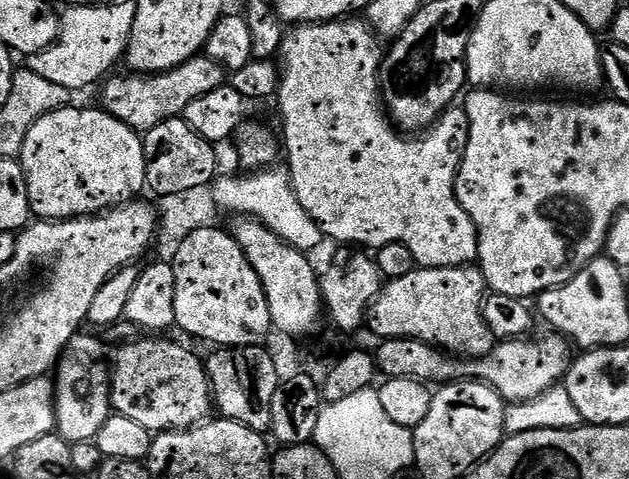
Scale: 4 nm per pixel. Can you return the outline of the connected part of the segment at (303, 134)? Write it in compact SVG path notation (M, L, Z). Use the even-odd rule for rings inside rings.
M344 18L342 20L332 20L325 24L301 24L290 29L289 35L284 39L281 49L281 75L279 76L279 87L277 89L277 101L279 100L279 112L283 115L283 132L281 131L281 140L285 145L285 158L287 154L286 167L291 174L291 185L297 194L297 198L301 202L301 206L305 206L305 210L313 218L313 222L317 222L317 226L323 231L324 237L335 240L340 240L343 244L359 244L355 246L362 246L367 250L378 250L381 246L389 246L389 242L401 242L405 246L409 246L409 250L413 254L416 265L420 268L462 268L464 266L471 266L479 259L479 235L473 226L473 222L469 218L469 214L465 214L465 210L461 206L461 202L457 202L457 194L455 193L455 179L459 173L459 163L463 160L463 155L467 149L469 142L469 118L467 117L466 107L459 106L459 108L448 107L446 111L440 115L439 119L434 124L430 125L422 134L416 135L414 138L408 138L404 133L396 130L389 123L388 117L379 109L379 72L381 73L381 65L385 55L385 48L381 45L380 37L375 34L371 25L359 18Z

